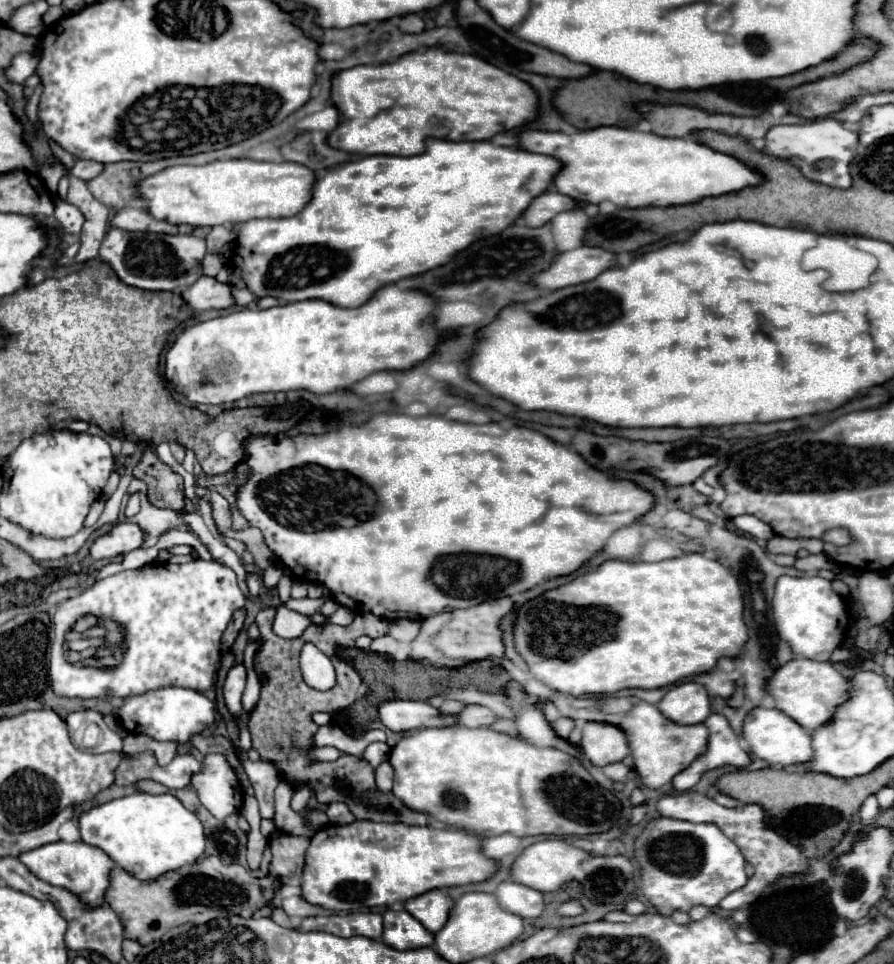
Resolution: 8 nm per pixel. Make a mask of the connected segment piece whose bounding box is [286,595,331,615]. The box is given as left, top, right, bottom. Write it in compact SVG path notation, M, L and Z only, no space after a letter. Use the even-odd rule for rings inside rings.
M329 595L317 599L311 599L309 597L306 597L306 599L290 598L286 601L286 607L292 609L292 611L298 611L298 613L302 613L302 615L314 615L314 613L319 611L322 605L330 599L331 597Z

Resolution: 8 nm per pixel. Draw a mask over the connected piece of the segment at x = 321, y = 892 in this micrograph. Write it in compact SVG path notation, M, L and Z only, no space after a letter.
M354 821L350 825L328 825L314 833L302 869L302 899L330 911L360 911L362 907L390 907L394 901L408 901L420 893L442 887L456 887L486 881L496 865L480 849L480 837L454 827L410 827Z

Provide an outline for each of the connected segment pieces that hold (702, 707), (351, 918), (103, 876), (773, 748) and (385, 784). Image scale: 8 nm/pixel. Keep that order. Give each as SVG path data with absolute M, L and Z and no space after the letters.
M700 683L674 685L658 703L658 709L674 723L696 725L710 715L710 697Z
M348 913L330 917L308 917L302 921L300 931L326 931L340 937L366 935L370 939L380 939L382 917L378 913Z
M56 841L52 845L42 845L40 849L32 849L28 853L20 853L18 859L38 879L42 879L42 881L46 881L50 885L56 885L56 887L64 887L64 889L80 895L84 903L88 903L88 905L104 903L104 891L108 889L108 883L110 883L108 877L110 877L110 869L114 867L114 863L98 847L86 845L82 841L78 841L78 843Z
M756 707L756 709L748 711L748 715L744 719L744 725L742 725L742 737L748 743L750 751L758 759L764 759L774 767L798 765L798 763L804 763L804 761L812 759L810 733L804 727L800 727L796 721L792 721L790 717L780 713L778 709Z
M384 761L378 769L376 769L376 787L380 791L390 791L392 789L392 777L394 777L394 769L388 761Z

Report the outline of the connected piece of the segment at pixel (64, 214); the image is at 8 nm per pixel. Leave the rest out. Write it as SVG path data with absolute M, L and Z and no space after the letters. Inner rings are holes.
M58 199L56 201L56 213L54 213L56 221L60 223L60 227L70 233L70 235L80 235L82 231L82 223L84 223L84 215L74 207L70 205L68 201L62 201Z

